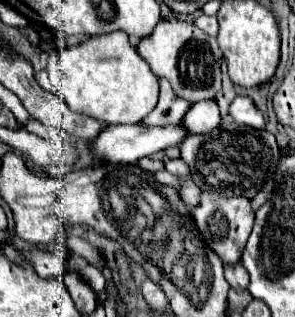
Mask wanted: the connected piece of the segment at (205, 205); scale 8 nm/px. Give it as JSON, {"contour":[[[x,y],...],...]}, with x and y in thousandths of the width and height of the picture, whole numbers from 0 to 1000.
{"contour":[[[685,606],[671,650],[637,650],[637,669],[651,675],[651,694],[664,700],[664,719],[678,732],[685,763],[725,789],[753,826],[814,826],[827,776],[841,763],[841,738],[854,732],[861,700],[861,662],[847,650],[841,625],[759,625],[732,606]]]}

